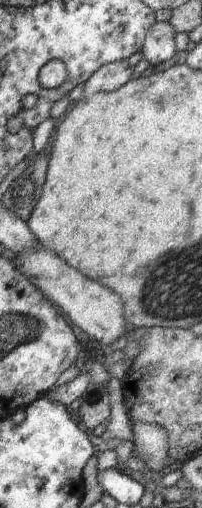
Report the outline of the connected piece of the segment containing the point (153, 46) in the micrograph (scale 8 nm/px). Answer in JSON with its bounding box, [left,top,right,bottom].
[142,21,177,65]

